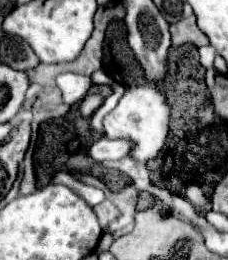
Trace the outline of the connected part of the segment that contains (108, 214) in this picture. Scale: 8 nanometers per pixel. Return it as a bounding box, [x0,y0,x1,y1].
[93,199,120,230]

